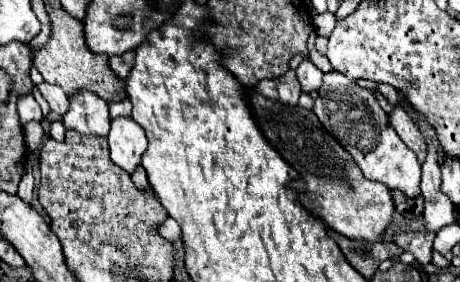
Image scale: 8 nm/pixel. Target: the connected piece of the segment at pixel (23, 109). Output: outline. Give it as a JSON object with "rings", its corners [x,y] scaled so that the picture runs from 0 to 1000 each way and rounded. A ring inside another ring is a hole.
{"rings":[[[70,337],[39,351],[39,408],[43,408],[48,443],[57,443],[65,429],[91,429],[87,372],[78,365],[78,351]]]}

